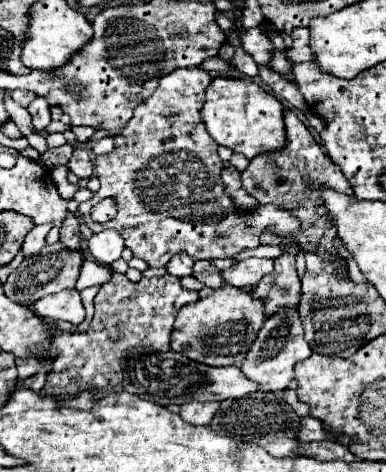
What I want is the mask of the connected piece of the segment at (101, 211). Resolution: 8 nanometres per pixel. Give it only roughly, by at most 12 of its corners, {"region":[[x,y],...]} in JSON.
{"region":[[110,198],[92,208],[92,218],[100,224],[114,218],[116,208]]}

